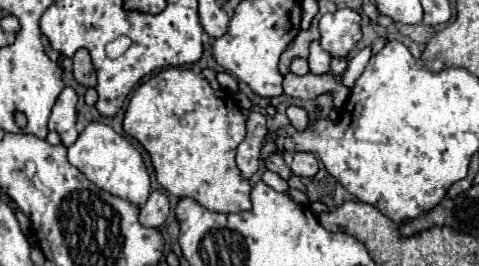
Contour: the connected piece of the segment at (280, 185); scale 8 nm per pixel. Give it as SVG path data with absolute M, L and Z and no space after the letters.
M267 171L267 173L263 173L263 177L261 177L269 187L273 187L275 191L287 191L289 187L287 187L287 181L283 181L277 173L271 173L271 171Z

